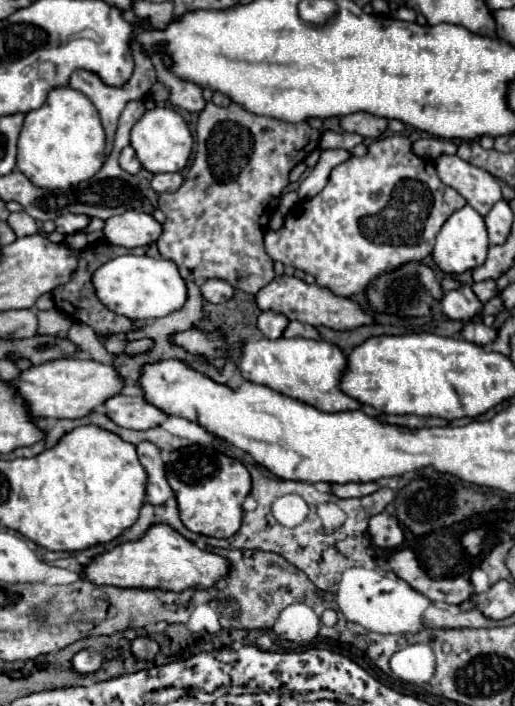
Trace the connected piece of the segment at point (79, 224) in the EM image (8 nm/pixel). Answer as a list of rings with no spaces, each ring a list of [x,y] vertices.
[[[61,214],[55,220],[55,226],[57,226],[57,232],[69,236],[69,234],[85,230],[89,226],[89,222],[91,222],[91,218],[85,214]]]

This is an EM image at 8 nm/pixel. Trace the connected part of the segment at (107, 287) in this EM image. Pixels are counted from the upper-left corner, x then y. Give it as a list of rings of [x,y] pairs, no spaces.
[[[117,256],[103,264],[93,274],[93,286],[99,300],[113,312],[133,318],[133,320],[151,320],[169,316],[169,312],[177,312],[181,304],[185,304],[187,284],[179,274],[179,268],[165,258],[151,256]]]

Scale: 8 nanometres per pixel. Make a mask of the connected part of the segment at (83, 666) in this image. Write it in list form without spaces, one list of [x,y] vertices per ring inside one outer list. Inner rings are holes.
[[[81,650],[73,656],[73,668],[81,674],[89,674],[95,672],[101,666],[101,654],[93,652],[93,650]]]

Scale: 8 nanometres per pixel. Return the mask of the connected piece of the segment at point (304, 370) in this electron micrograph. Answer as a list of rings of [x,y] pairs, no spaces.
[[[261,338],[251,340],[241,346],[239,372],[245,380],[253,384],[267,386],[283,396],[301,400],[321,412],[345,412],[357,410],[361,404],[345,396],[339,388],[339,380],[345,372],[345,354],[327,340],[307,340],[307,338]]]

